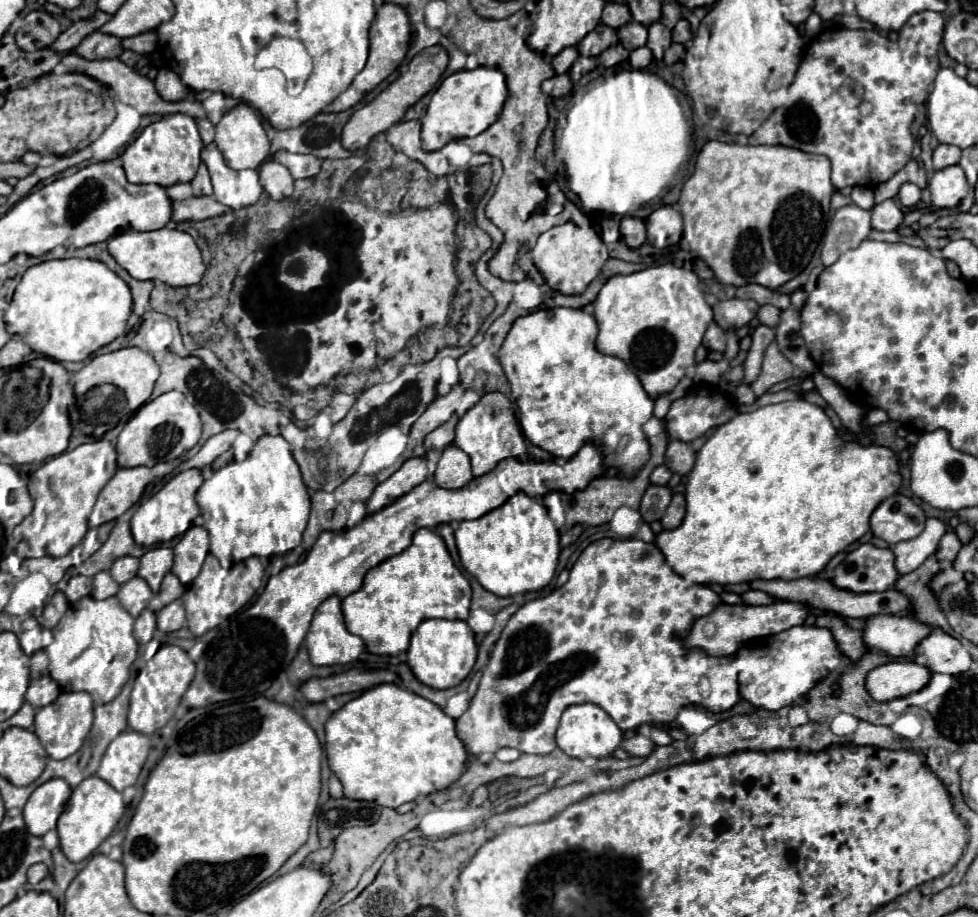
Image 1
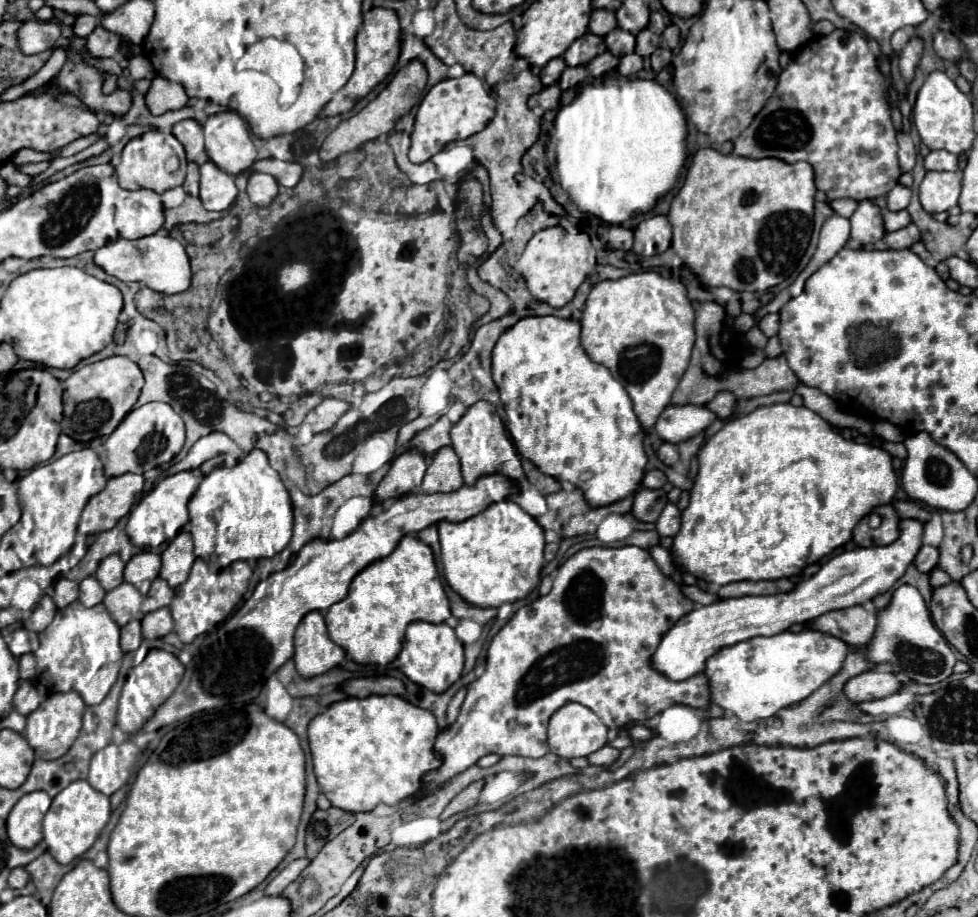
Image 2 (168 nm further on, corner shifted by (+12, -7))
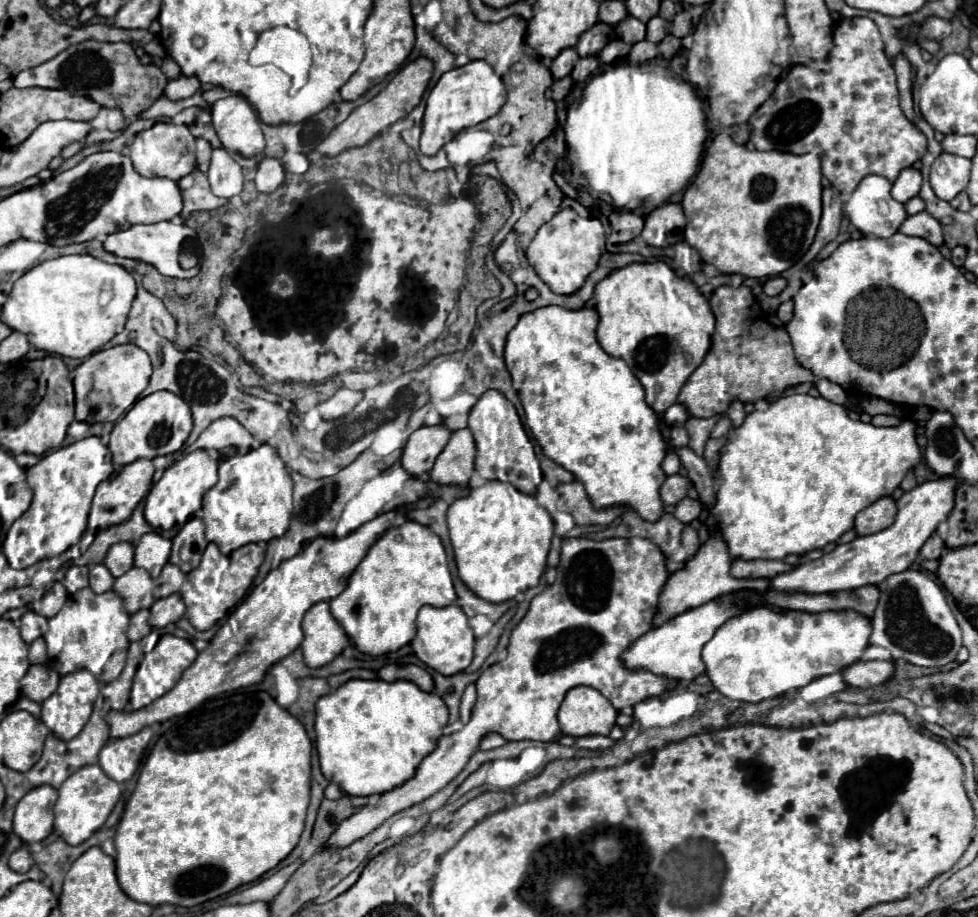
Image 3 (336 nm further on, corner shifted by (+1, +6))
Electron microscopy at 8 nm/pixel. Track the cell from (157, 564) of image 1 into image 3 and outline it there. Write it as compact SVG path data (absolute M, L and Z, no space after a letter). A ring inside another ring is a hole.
M157 532L143 534L135 546L135 566L145 568L153 578L159 576L161 568L167 564L171 554L171 540Z

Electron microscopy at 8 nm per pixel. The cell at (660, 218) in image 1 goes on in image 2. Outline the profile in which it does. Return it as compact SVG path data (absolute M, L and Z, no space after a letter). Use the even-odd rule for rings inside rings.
M654 215L644 219L634 229L634 253L650 257L656 253L664 253L672 241L672 227L666 215Z

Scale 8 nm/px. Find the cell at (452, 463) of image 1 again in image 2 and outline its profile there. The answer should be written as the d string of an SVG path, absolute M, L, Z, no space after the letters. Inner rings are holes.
M442 447L436 451L430 467L426 469L422 481L422 493L452 493L462 487L460 461L452 447Z

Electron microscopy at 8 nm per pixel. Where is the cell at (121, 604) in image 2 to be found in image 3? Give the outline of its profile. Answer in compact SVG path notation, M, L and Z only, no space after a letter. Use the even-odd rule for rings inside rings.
M133 566L129 572L119 576L113 584L113 592L123 600L123 610L127 614L135 614L139 608L151 608L153 598L153 580L147 570Z

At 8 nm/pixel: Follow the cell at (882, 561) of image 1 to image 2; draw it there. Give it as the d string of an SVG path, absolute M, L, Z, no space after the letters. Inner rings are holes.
M904 519L900 523L900 537L892 545L868 549L858 547L852 551L844 551L824 563L816 575L798 583L790 593L722 599L718 603L694 609L662 637L652 657L654 669L658 669L672 681L682 681L696 673L702 673L706 669L706 659L710 659L724 647L732 647L758 635L778 635L788 631L794 623L808 623L828 611L862 605L876 595L886 593L914 561L922 545L922 529L924 525L920 521Z

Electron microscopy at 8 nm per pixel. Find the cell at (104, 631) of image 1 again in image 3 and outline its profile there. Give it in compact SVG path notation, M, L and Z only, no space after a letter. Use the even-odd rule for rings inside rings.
M83 588L71 594L59 614L49 618L49 630L43 636L49 650L49 666L61 676L85 668L93 672L99 682L115 680L129 648L127 626L129 614L123 610L123 604L113 590L93 594L91 588Z

